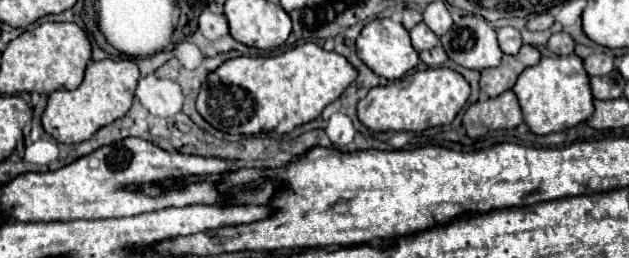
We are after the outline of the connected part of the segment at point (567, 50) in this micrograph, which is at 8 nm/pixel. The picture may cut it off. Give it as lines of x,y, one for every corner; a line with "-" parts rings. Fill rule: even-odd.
556,32
548,40
548,50
558,56
570,56
574,52
574,40
566,32

